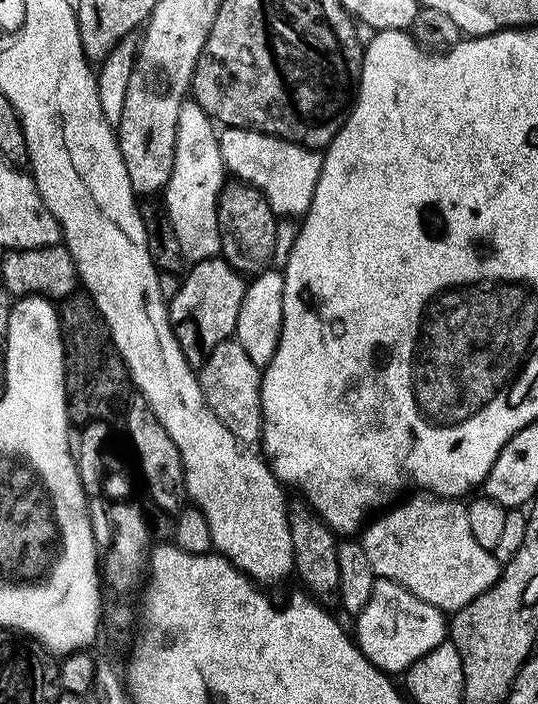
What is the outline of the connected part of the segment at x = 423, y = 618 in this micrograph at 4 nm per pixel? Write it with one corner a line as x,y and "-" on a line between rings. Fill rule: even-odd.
377,578
370,594
370,602
366,602
366,606
355,620
356,647
375,668
385,674
407,673
412,664
418,662
418,658
430,654
430,650
434,650
446,640
445,613
430,606
430,602
422,602
422,598
410,594
410,590
393,580

